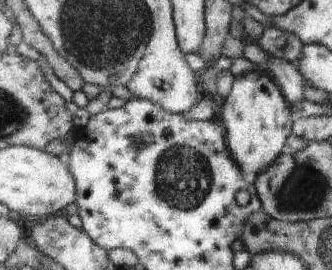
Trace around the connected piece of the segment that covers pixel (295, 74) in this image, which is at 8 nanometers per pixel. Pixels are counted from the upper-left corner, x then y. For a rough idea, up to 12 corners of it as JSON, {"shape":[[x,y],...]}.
{"shape":[[270,55],[268,68],[291,107],[307,101],[298,63]]}

